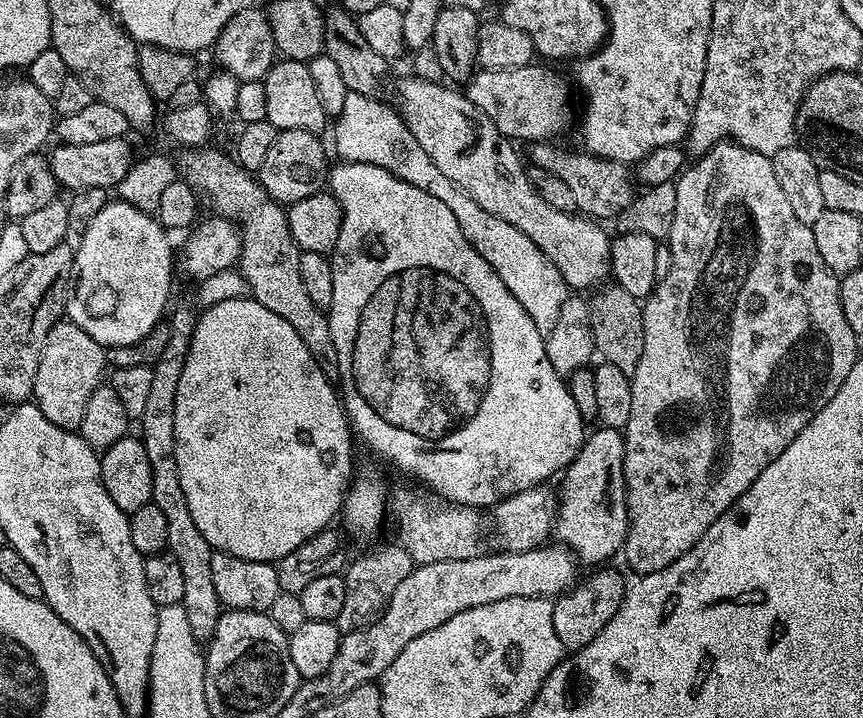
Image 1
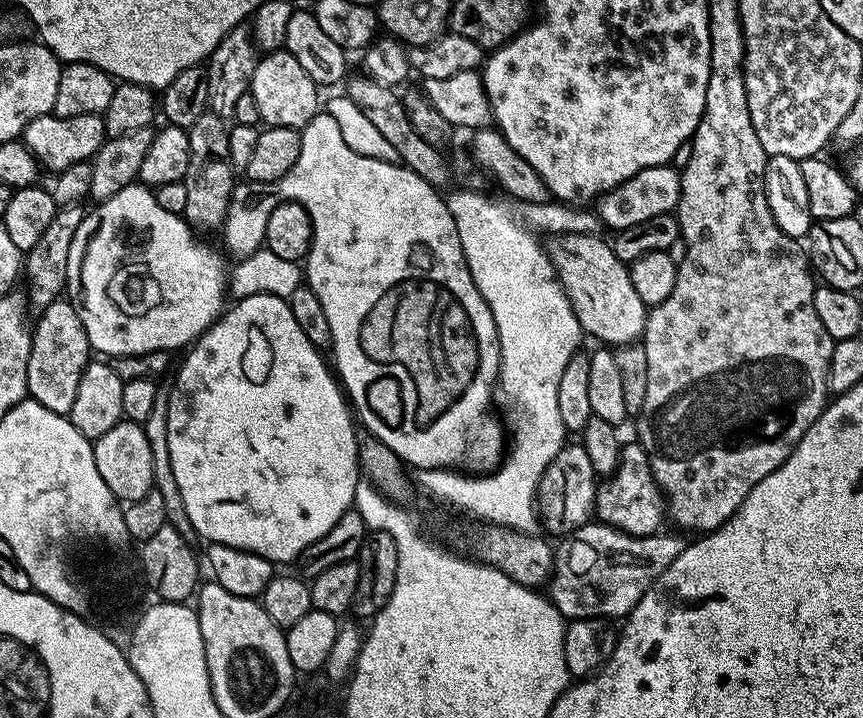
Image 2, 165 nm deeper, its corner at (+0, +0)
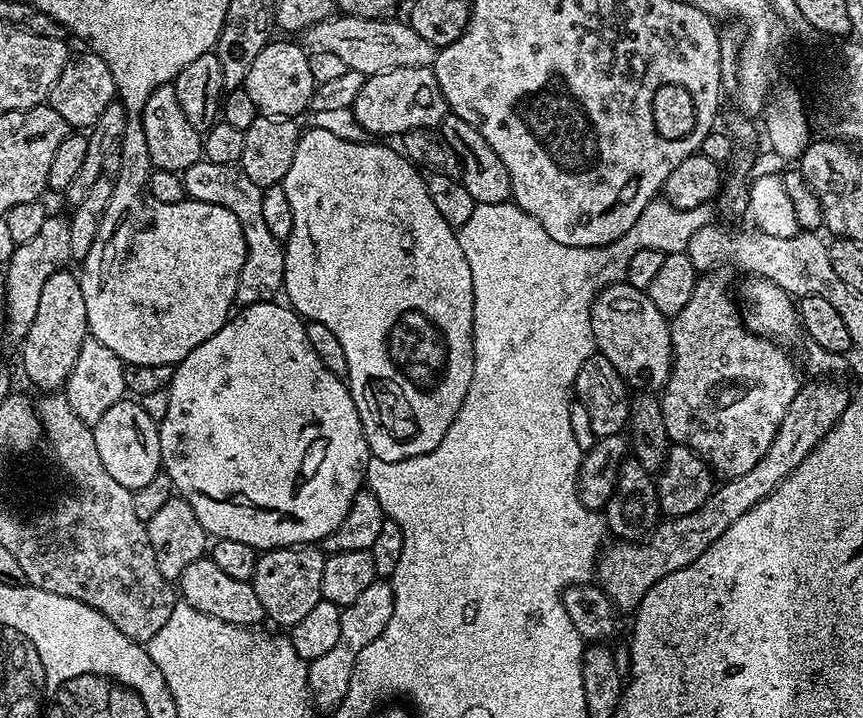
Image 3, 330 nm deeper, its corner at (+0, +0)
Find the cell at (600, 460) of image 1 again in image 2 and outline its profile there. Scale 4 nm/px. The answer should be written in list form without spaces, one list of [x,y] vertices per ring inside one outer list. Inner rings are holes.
[[[638,442],[620,449],[620,465],[596,490],[595,519],[611,528],[621,528],[631,536],[655,536],[666,520],[664,491],[656,485],[646,450]]]

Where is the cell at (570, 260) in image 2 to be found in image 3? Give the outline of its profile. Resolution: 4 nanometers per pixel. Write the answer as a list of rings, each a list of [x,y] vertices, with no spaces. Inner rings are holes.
[[[626,282],[609,284],[608,287],[600,289],[592,304],[590,326],[598,351],[606,358],[610,358],[610,362],[614,362],[614,370],[618,370],[618,374],[629,389],[663,389],[664,383],[668,380],[668,372],[672,368],[672,330],[669,317],[660,313],[654,302],[650,302],[645,289],[635,288]]]

